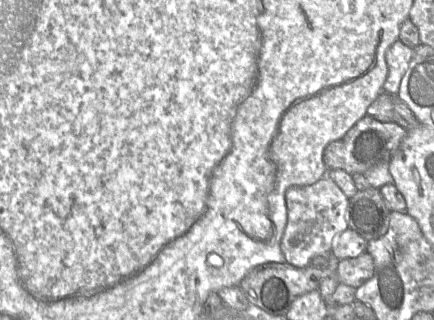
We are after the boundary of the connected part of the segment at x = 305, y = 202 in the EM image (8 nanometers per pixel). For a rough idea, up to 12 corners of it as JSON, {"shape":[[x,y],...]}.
{"shape":[[328,176],[286,191],[280,243],[298,268],[348,228],[349,199]]}

